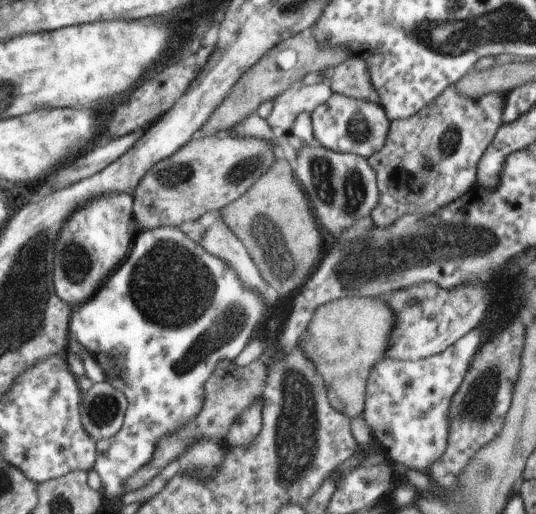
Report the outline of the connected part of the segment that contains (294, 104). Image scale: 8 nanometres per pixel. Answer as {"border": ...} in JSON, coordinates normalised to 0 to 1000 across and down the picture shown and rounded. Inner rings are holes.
{"border":[[[608,158],[584,163],[580,169],[569,165],[539,169],[507,196],[509,210],[504,224],[498,226],[506,259],[513,267],[537,263],[554,222],[562,222],[562,218],[580,222],[595,202],[612,195],[618,183],[618,171]]]}

